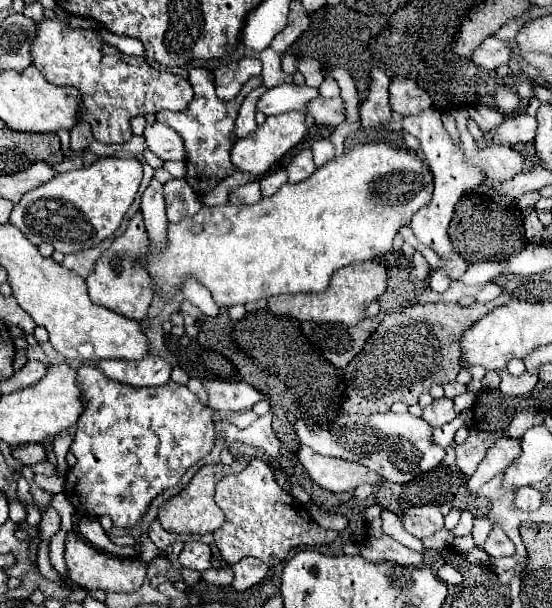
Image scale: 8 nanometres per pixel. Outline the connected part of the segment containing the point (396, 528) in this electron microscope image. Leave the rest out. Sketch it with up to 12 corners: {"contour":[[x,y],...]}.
{"contour":[[381,512],[385,534],[411,550],[423,550],[423,542],[411,536],[399,516]]}

